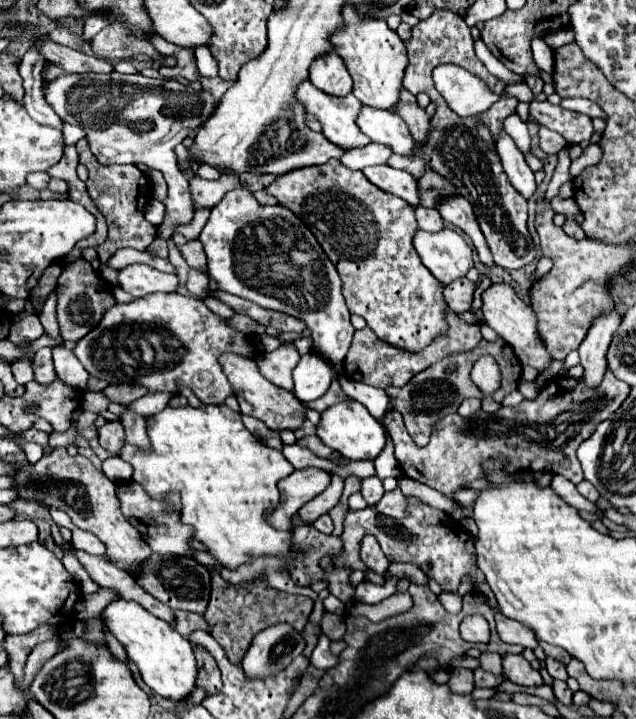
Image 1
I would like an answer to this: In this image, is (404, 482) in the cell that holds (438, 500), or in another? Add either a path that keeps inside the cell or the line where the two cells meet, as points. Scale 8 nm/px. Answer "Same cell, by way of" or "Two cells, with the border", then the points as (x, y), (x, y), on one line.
Same cell, by way of (421, 495)

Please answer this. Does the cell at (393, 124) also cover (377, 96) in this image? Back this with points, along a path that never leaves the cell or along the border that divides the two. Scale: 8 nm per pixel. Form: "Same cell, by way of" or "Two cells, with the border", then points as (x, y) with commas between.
Two cells, with the border (362, 106), (367, 106), (373, 109), (383, 109), (383, 111), (391, 113), (396, 112)

